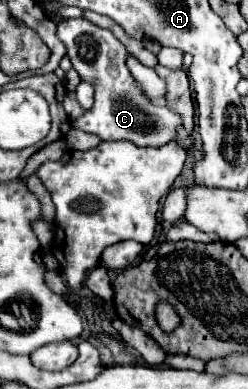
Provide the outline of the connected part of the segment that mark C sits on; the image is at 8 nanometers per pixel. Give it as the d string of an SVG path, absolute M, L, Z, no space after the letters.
M61 19L57 23L57 37L67 47L67 55L81 81L95 89L93 107L81 115L73 127L93 133L103 141L131 141L137 147L163 147L177 139L177 129L183 125L181 117L173 113L173 109L157 107L145 97L125 65L129 57L125 45L115 39L111 31L97 27L87 19Z

